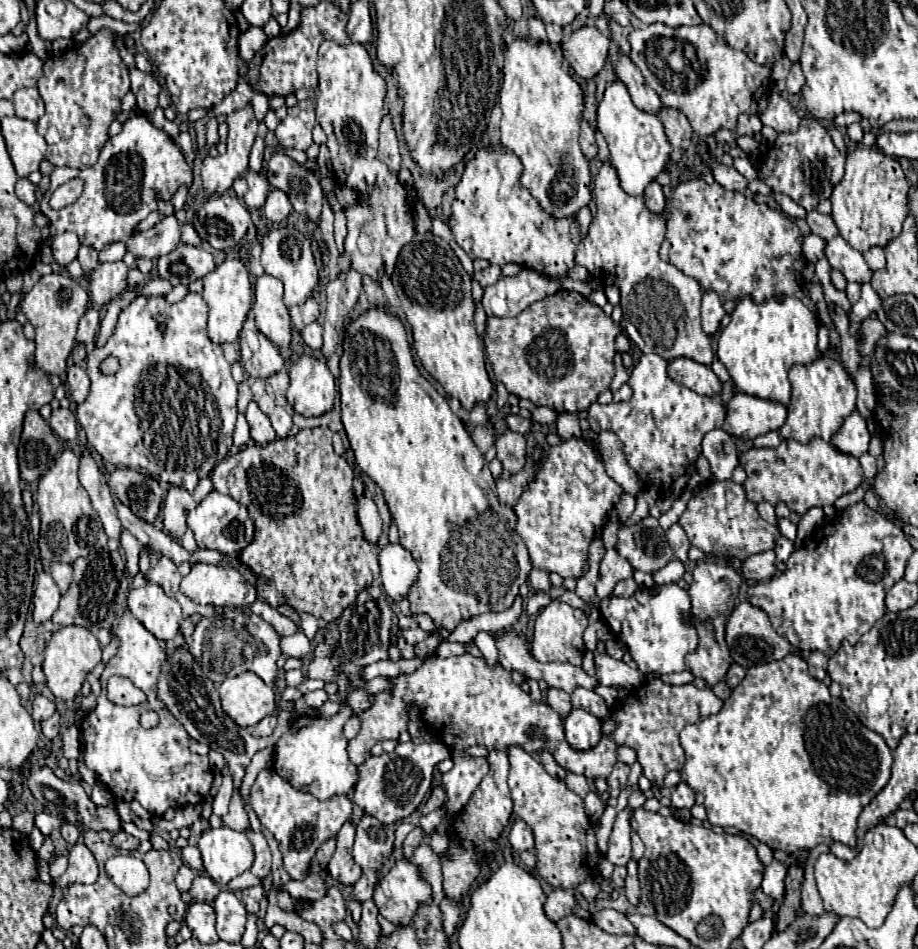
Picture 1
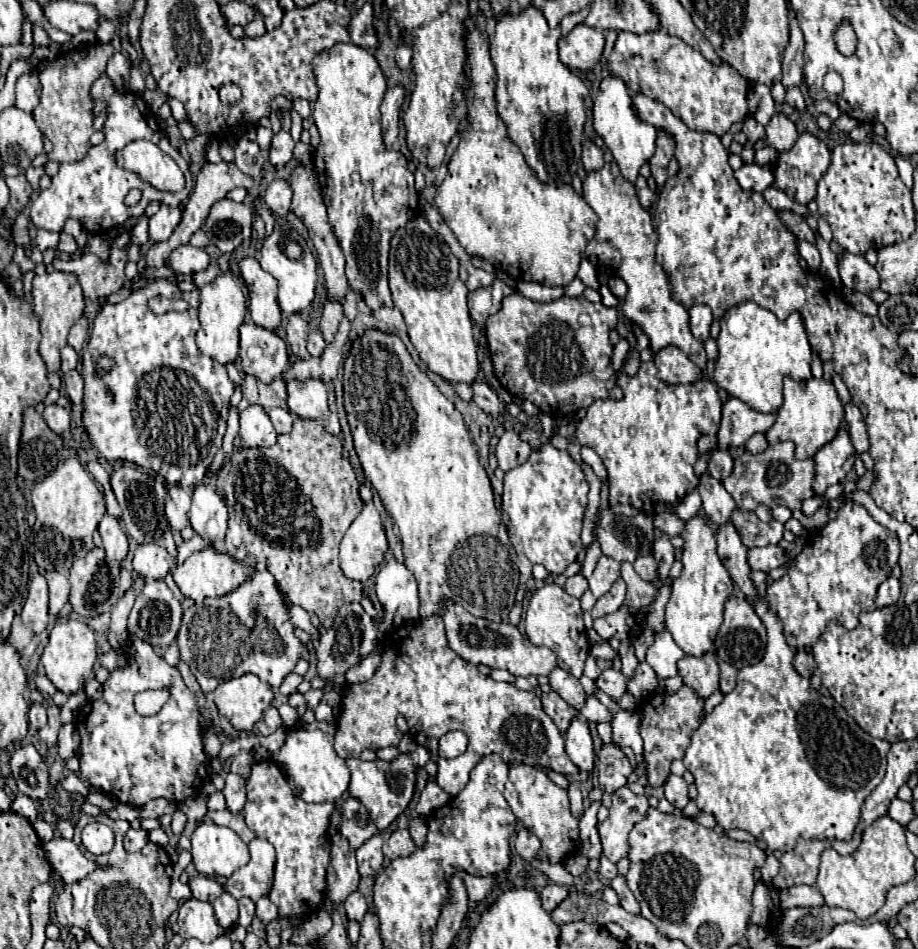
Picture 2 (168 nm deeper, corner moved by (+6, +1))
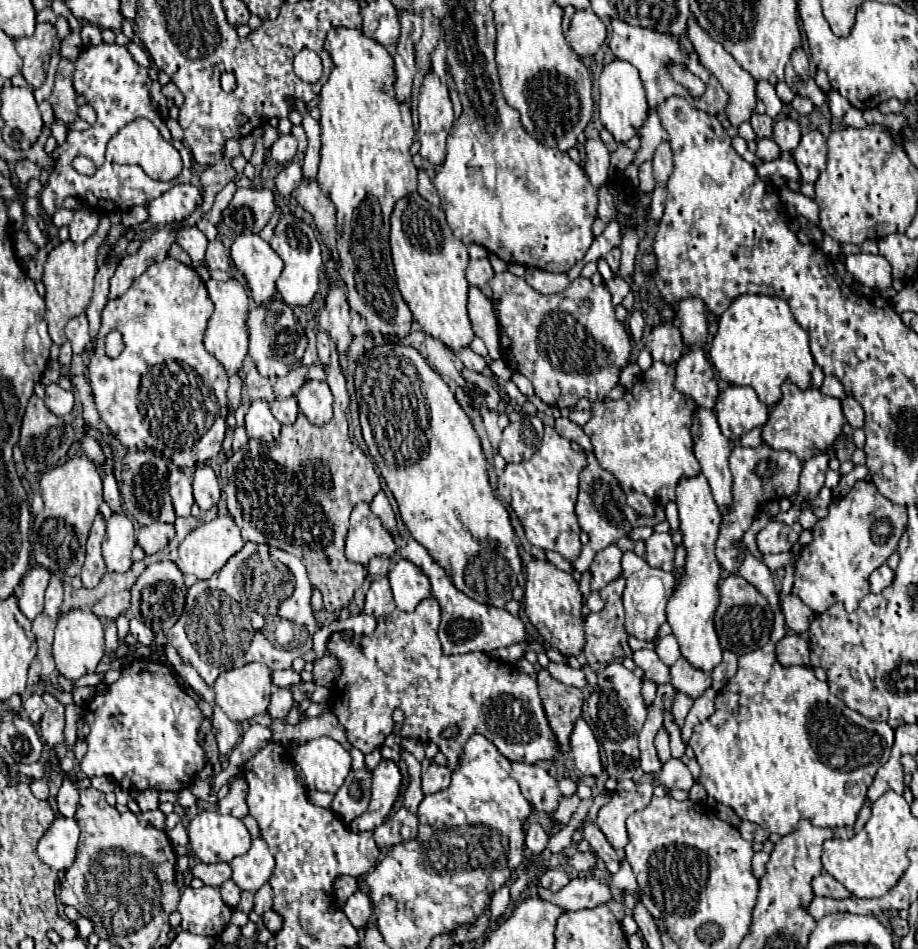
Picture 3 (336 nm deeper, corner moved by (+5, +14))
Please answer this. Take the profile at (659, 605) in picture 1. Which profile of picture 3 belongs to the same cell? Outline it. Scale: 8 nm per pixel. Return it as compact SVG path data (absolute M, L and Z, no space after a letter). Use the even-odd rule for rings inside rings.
M667 635L667 637L663 637L663 639L657 639L657 655L659 655L659 659L667 665L667 667L671 667L679 657L681 657L681 651L679 651L679 645L677 645L677 641L675 641L675 637L673 635Z

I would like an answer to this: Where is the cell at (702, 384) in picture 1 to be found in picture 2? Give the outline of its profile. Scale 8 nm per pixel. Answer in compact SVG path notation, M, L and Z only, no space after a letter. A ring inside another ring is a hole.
M668 346L654 354L658 376L668 384L692 384L700 380L700 368L676 346Z

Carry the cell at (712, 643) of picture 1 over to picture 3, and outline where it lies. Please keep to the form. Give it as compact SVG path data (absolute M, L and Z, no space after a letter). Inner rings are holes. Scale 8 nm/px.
M679 659L671 667L671 685L679 691L689 695L691 699L697 699L703 695L705 689L711 687L711 675L695 669L687 659Z

